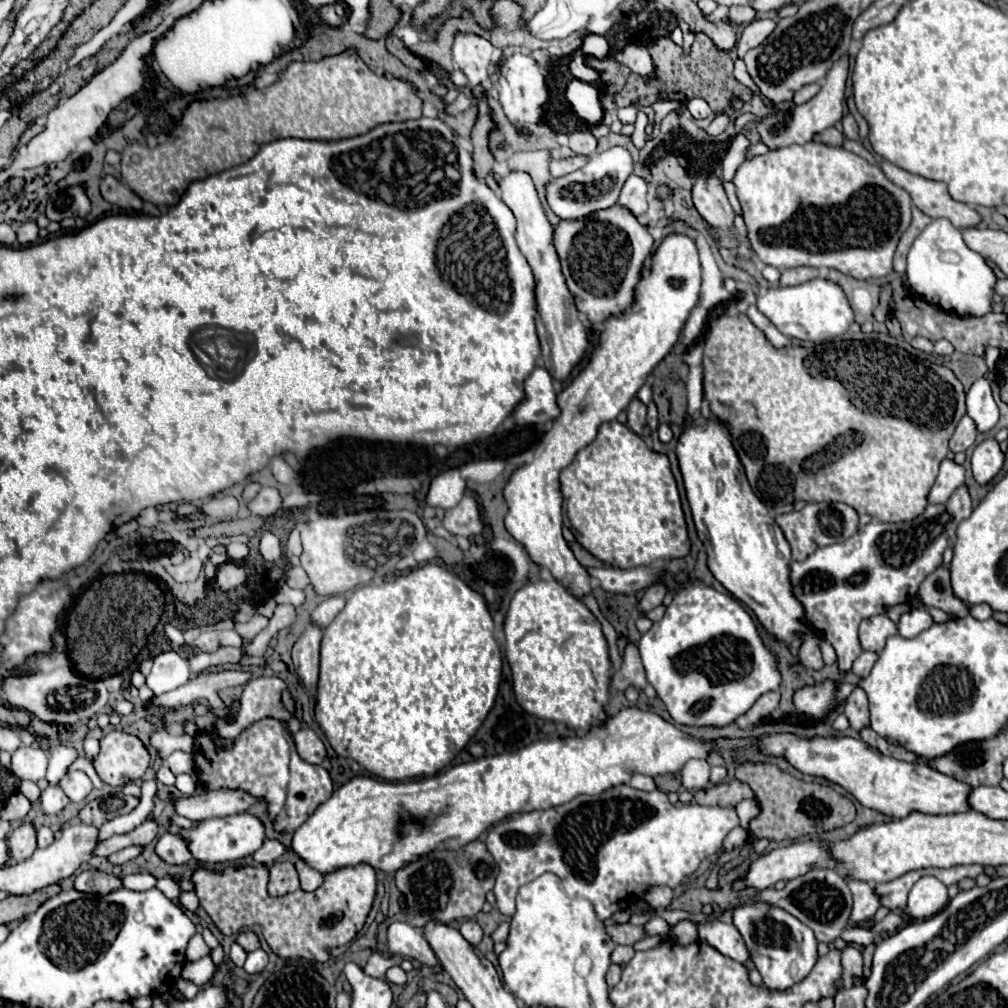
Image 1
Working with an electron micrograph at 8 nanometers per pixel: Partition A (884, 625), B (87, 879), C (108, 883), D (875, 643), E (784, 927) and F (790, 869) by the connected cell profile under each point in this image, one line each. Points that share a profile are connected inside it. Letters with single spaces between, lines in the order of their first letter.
A D
B C
E
F

